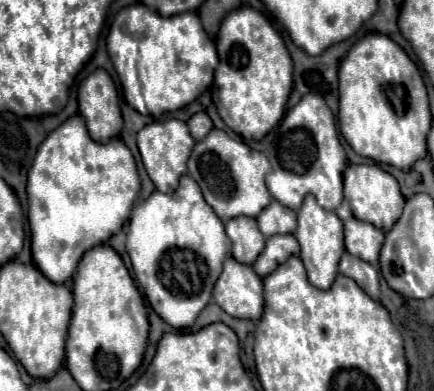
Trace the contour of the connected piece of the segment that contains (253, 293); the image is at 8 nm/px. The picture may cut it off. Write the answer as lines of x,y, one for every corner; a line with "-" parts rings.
228,256
224,270
214,286
216,304
234,318
260,320
262,316
262,278
256,276
252,266
240,264

